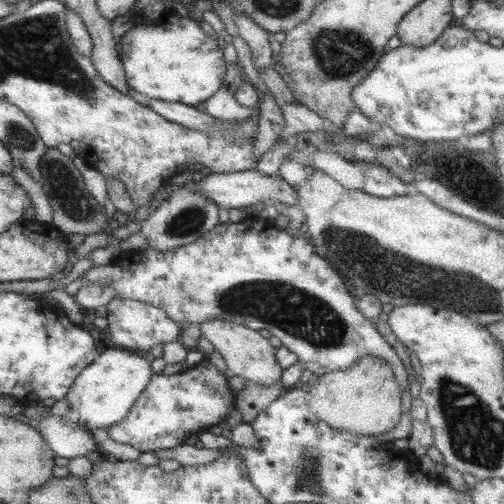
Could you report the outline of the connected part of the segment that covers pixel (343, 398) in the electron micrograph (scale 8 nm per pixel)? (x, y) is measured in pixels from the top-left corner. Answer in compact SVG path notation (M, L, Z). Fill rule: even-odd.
M367 354L346 370L320 375L308 389L307 403L309 409L332 428L360 435L378 435L392 430L400 422L403 413L401 391L402 386L395 378L392 367L385 360Z

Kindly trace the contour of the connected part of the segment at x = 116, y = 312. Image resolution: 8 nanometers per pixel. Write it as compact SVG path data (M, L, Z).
M114 297L106 308L108 328L104 329L103 333L106 334L106 340L118 348L148 355L150 348L156 344L164 345L179 340L182 329L167 315L167 312L157 306L129 298Z

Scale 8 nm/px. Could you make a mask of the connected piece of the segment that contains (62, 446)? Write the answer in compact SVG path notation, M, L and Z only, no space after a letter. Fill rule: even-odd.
M73 409L72 414L68 416L49 415L48 417L44 417L39 420L41 431L45 437L49 439L50 445L53 447L53 450L56 451L56 455L58 455L58 457L71 460L75 458L82 458L82 456L88 456L94 451L102 453L99 448L97 448L97 442L91 438L91 431L79 421L80 419L81 416L79 411Z

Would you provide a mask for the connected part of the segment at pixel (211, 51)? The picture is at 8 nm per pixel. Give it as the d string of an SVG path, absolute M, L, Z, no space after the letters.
M166 9L156 21L138 23L120 38L117 49L131 88L165 102L194 107L207 102L227 73L221 40L188 13Z

